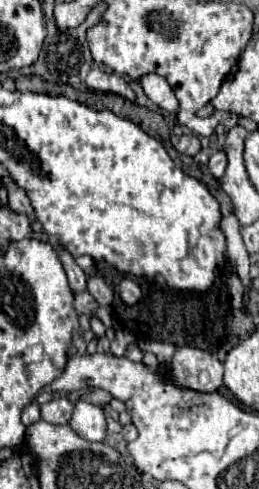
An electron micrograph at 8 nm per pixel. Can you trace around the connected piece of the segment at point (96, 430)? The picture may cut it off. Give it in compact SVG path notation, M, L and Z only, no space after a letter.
M76 401L70 427L76 433L80 433L84 439L102 441L106 437L106 419L104 419L102 407L86 401Z

